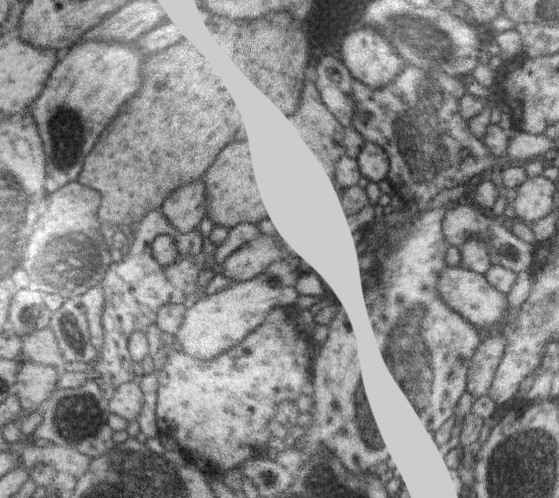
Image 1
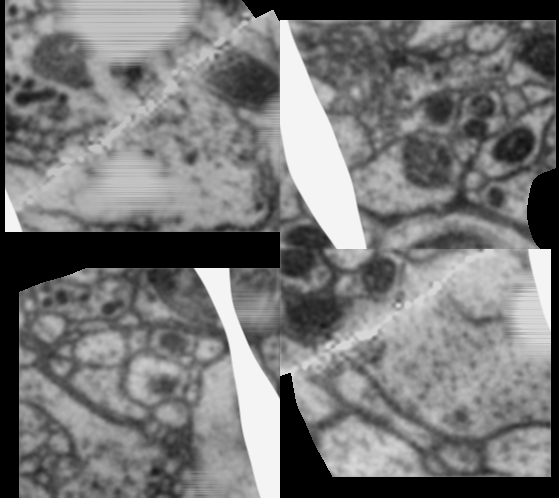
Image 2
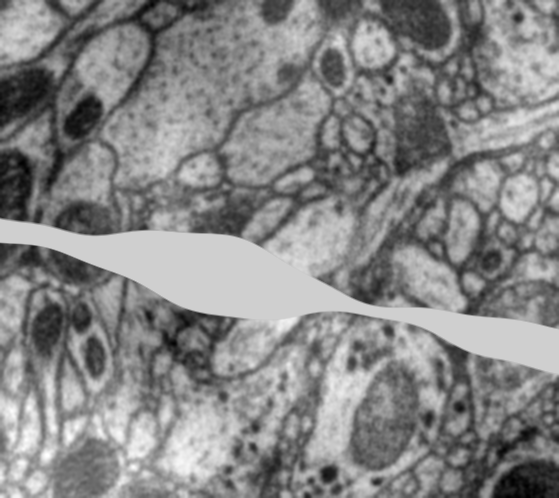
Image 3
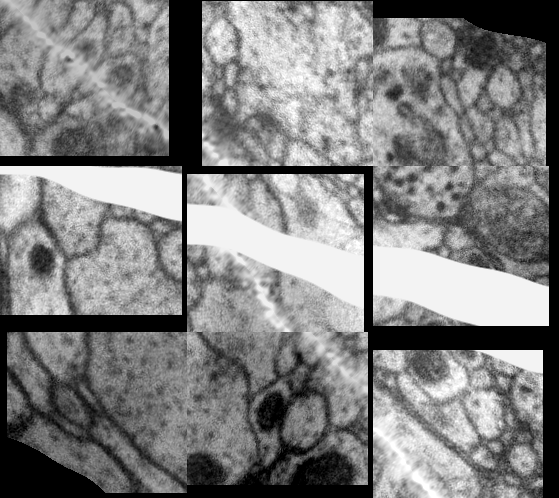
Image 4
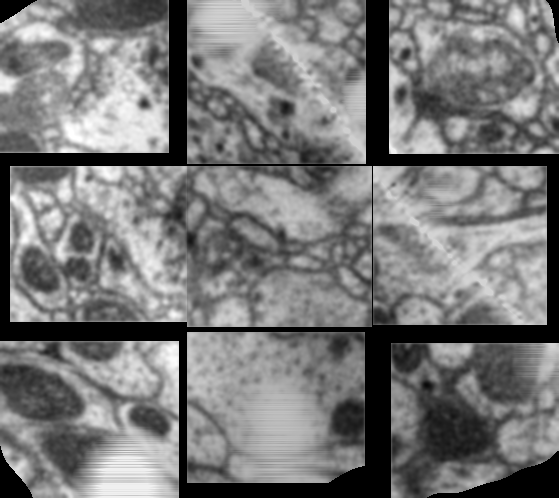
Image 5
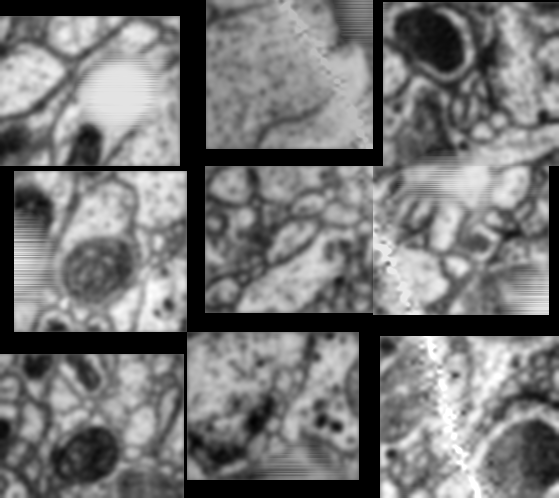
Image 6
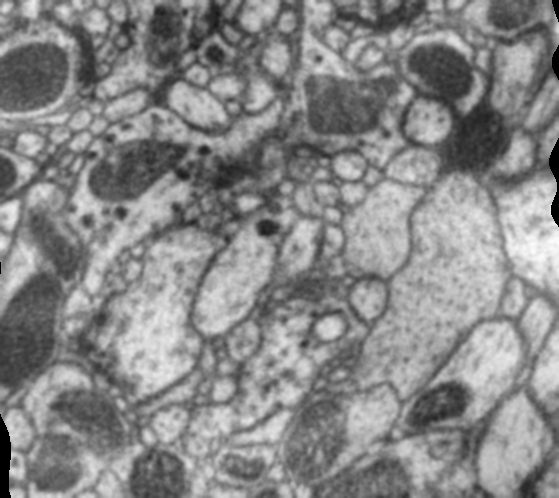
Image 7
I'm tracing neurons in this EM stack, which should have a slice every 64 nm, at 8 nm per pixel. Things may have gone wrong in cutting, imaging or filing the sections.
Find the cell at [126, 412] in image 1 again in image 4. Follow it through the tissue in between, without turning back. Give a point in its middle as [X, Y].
[224, 42]

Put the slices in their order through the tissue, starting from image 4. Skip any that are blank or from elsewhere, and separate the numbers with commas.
4, 2, 5, 3, 6, 7, 1

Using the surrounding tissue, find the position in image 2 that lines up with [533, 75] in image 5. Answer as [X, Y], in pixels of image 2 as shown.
[149, 275]

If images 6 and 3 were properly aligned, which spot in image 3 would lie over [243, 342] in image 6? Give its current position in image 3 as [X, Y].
[248, 391]

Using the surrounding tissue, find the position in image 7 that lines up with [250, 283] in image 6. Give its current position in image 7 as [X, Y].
[244, 307]

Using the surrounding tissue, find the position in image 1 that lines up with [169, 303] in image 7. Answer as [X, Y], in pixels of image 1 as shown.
[235, 378]

